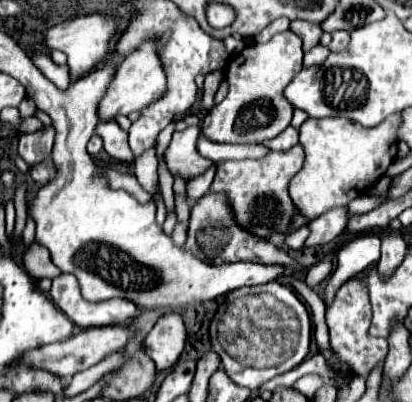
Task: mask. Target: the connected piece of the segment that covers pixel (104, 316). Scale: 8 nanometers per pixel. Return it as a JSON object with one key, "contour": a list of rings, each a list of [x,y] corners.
{"contour":[[[59,274],[53,278],[49,296],[55,306],[59,306],[81,328],[125,324],[139,314],[139,308],[129,300],[113,298],[105,302],[87,302],[79,292],[79,284],[73,274]]]}

